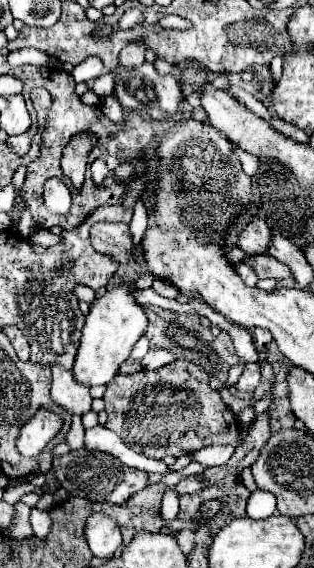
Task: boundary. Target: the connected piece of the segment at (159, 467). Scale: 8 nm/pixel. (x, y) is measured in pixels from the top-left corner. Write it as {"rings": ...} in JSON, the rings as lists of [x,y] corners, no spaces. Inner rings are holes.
{"rings":[[[92,427],[84,431],[84,447],[90,451],[104,451],[116,459],[120,459],[124,465],[128,467],[136,467],[142,469],[146,473],[154,471],[154,473],[164,473],[168,467],[162,461],[138,455],[136,451],[130,451],[130,447],[126,447],[110,429],[106,427]]]}

